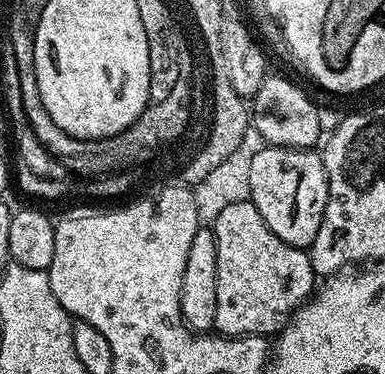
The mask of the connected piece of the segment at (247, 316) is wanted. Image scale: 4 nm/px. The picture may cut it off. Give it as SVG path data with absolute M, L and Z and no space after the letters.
M250 200L226 205L215 219L213 229L217 240L217 316L215 317L214 329L228 338L239 338L242 334L274 335L284 325L285 319L294 314L308 298L312 297L313 291L316 289L317 275L311 266L310 253L306 249L291 246L285 240L281 240L281 236L277 236L271 231L269 224L265 224L261 212L257 212L257 208Z

